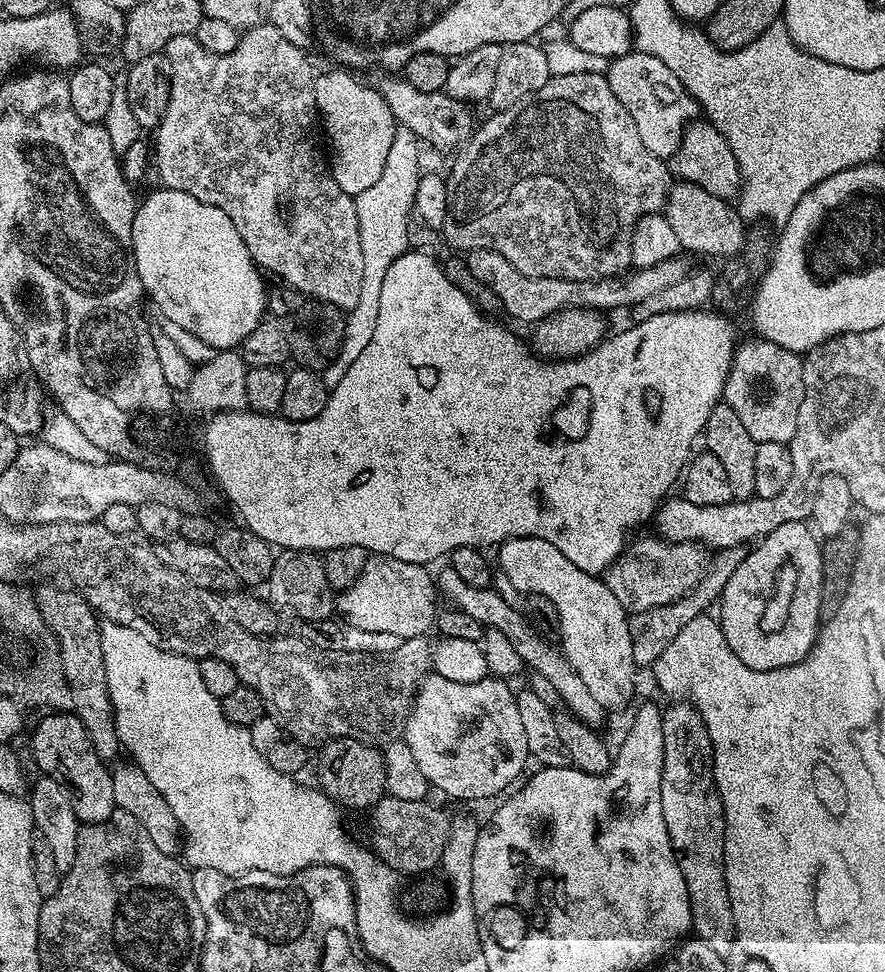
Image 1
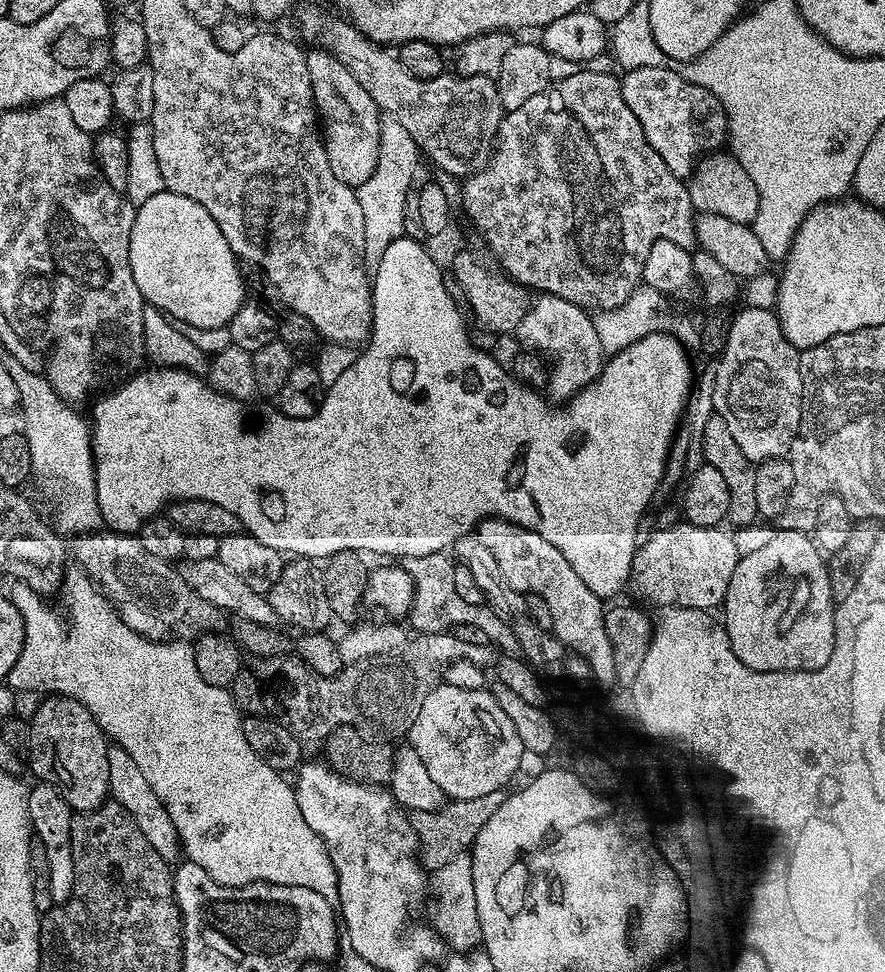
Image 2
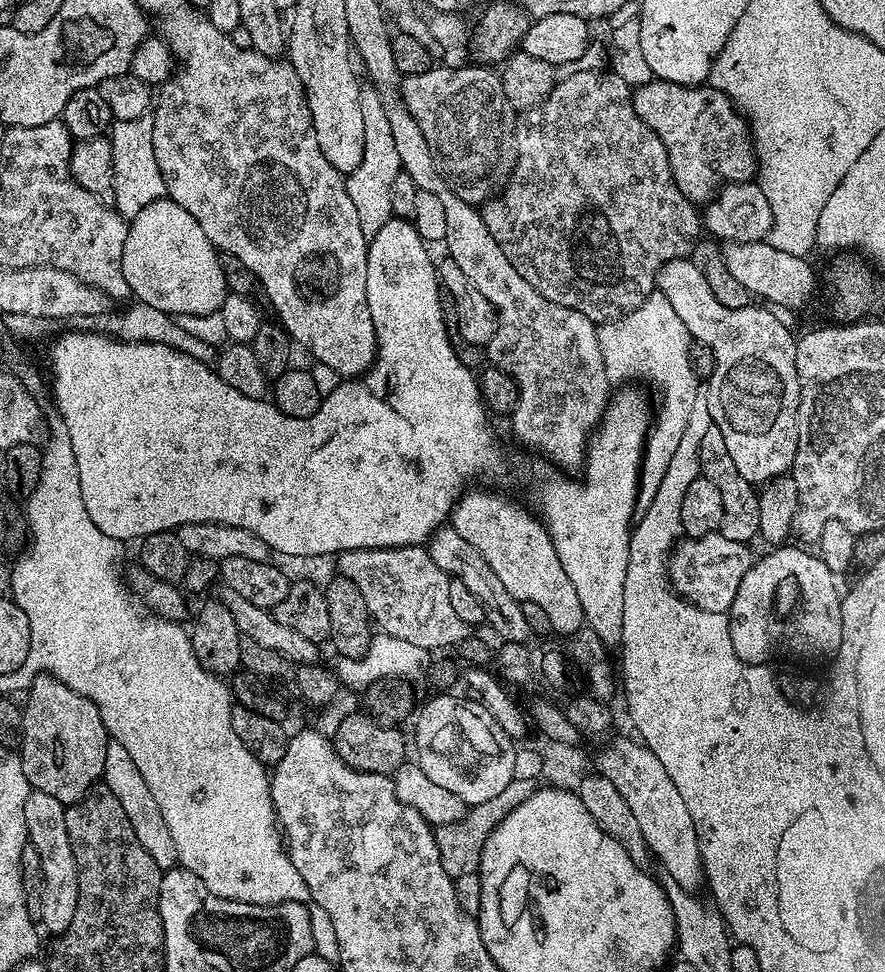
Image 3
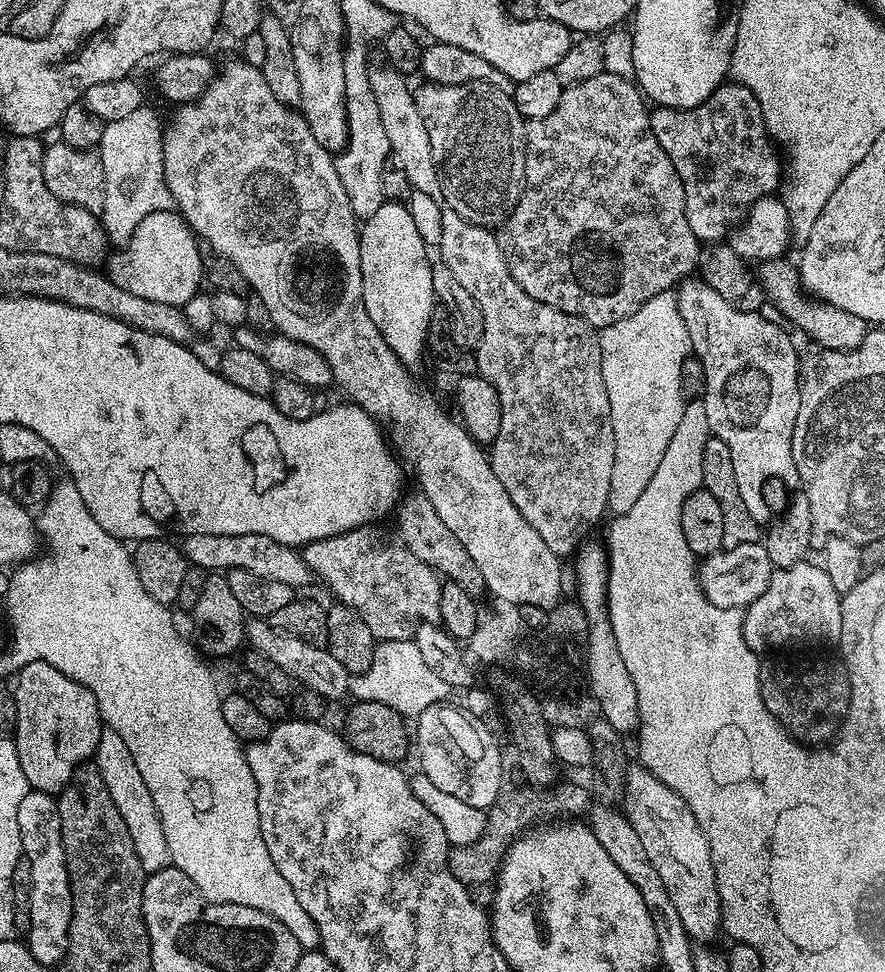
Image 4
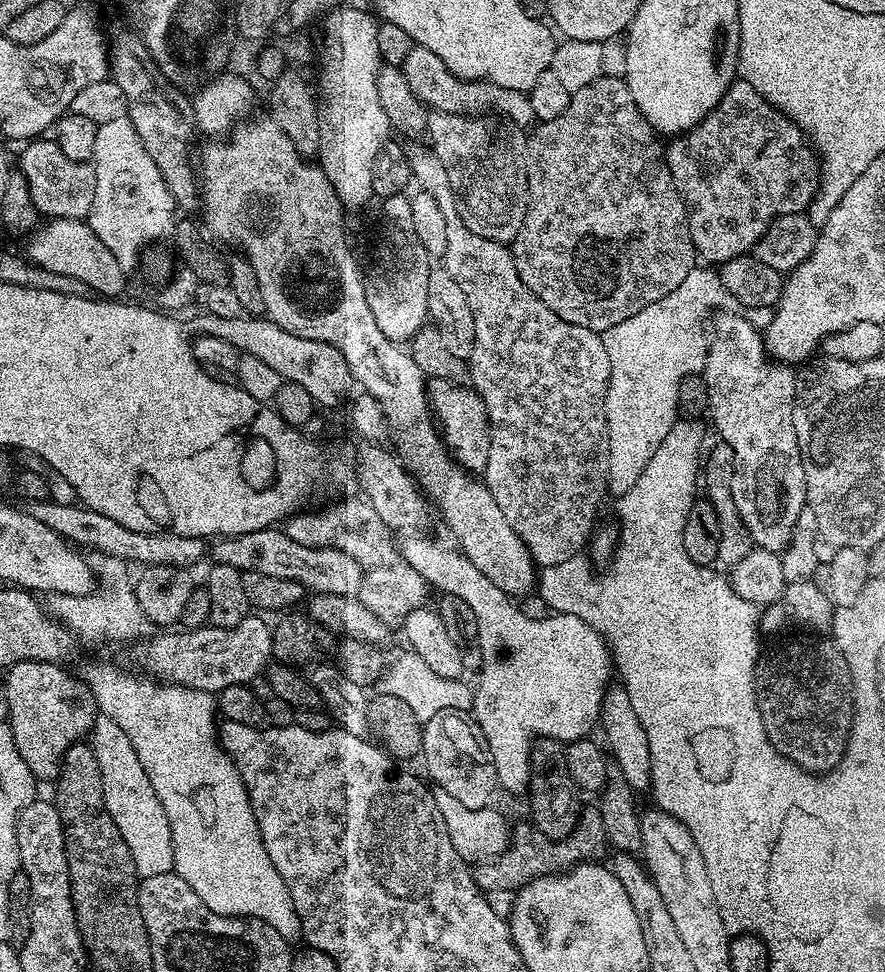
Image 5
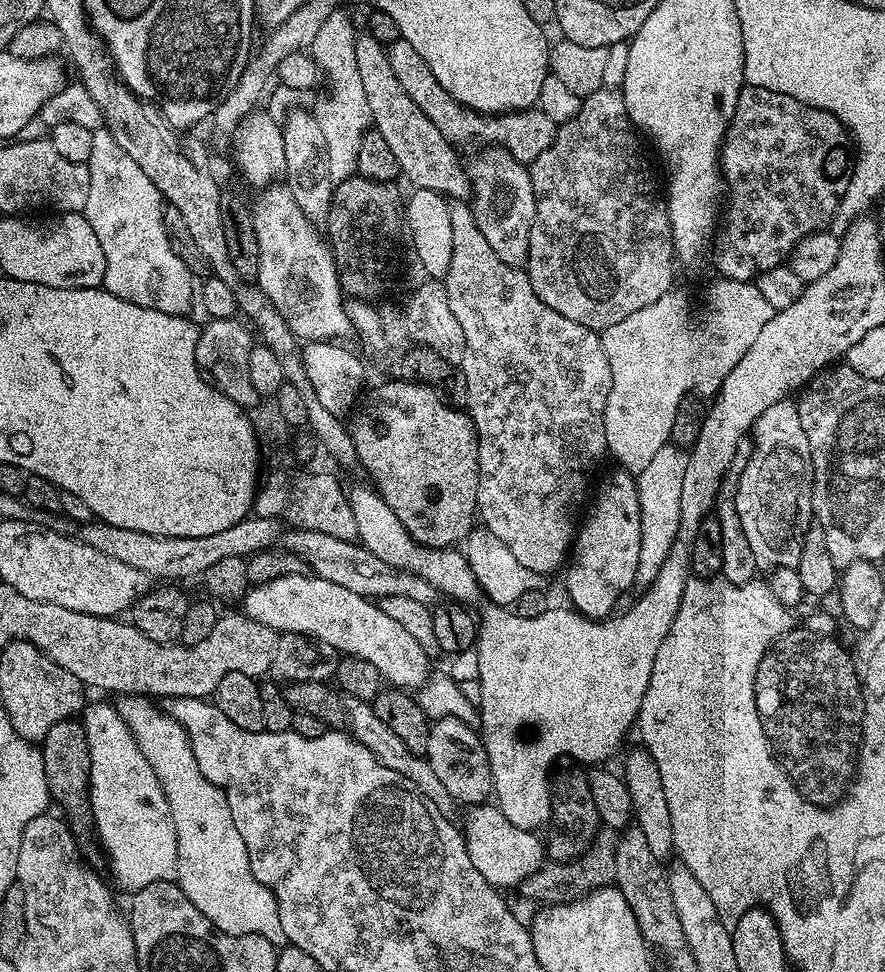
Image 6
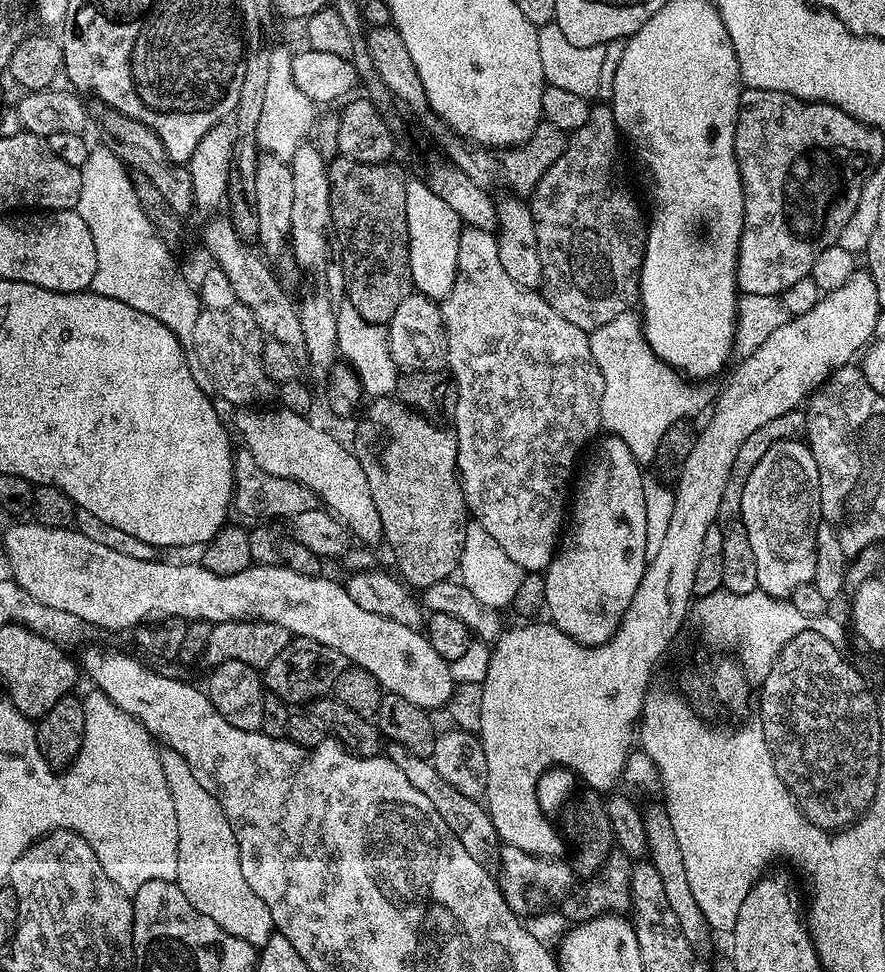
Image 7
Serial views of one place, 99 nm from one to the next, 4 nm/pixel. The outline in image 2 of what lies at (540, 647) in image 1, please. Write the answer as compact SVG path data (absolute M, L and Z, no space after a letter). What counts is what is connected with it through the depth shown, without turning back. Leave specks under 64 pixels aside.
M447 551L438 554L414 556L407 561L406 567L410 578L414 582L414 602L410 613L410 621L417 629L417 633L442 632L458 626L474 626L484 631L491 645L495 646L505 656L521 655L520 641L516 638L513 625L508 625L494 609L488 608L487 603L470 606L463 598L458 598L458 590L454 590L452 570L453 561L448 561Z

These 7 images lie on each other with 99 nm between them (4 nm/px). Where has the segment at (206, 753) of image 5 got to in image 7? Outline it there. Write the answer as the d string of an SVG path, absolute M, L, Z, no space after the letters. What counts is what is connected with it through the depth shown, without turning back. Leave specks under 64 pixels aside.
M165 747L160 761L162 774L166 774L166 786L170 786L170 798L174 798L174 815L178 818L178 874L175 884L182 894L186 894L190 906L218 922L223 932L262 946L274 934L270 910L266 902L250 890L246 878L242 878L234 830L230 830L230 822L226 822L226 814L222 814L222 806L218 806L218 798L199 784L190 766L186 766L186 758L173 748Z

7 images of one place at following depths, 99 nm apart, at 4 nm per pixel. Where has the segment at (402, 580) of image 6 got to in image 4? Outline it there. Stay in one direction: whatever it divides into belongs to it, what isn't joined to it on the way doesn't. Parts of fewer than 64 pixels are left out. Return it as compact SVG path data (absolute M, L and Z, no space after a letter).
M190 534L183 537L182 551L191 567L202 567L209 574L224 574L230 568L250 570L250 574L258 574L258 578L286 582L293 590L300 590L314 580L310 566L306 566L297 549L274 542L274 538L266 538L266 534Z

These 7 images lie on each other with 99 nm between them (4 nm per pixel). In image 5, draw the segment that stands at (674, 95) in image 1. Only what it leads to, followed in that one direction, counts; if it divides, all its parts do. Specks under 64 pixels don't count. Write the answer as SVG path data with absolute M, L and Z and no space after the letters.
M739 78L701 124L667 141L666 159L684 203L696 255L712 266L749 255L778 217L807 213L820 188L818 157L808 137L786 113L768 104L750 82Z

